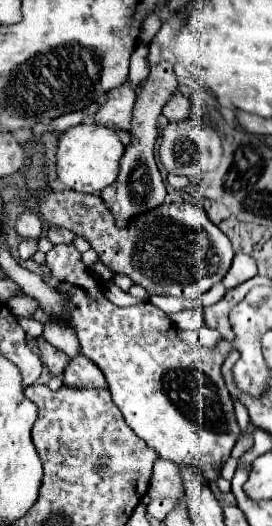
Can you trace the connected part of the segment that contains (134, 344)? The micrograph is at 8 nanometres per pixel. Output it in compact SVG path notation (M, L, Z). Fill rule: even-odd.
M54 245L54 247L46 253L46 261L44 261L42 265L48 267L48 271L50 271L46 283L48 283L54 291L58 291L60 295L66 297L64 311L66 311L68 323L76 329L76 335L78 335L82 353L84 353L92 363L96 363L98 369L104 373L104 377L106 377L106 381L108 381L108 389L110 389L110 393L112 393L112 401L120 407L120 411L122 411L122 415L124 415L128 427L130 427L138 437L142 437L152 449L156 449L156 453L158 453L160 457L168 459L168 461L174 461L174 463L190 463L190 465L196 465L196 467L200 467L198 471L204 475L206 483L208 483L208 481L214 481L214 479L218 477L218 473L220 473L222 463L230 457L230 451L232 451L232 447L234 447L234 443L236 443L236 439L238 439L238 433L240 433L240 427L238 427L236 417L234 417L234 405L232 405L232 399L230 399L230 395L228 395L228 389L226 389L224 379L222 379L222 373L220 373L220 367L222 367L224 359L228 357L228 353L234 349L234 345L232 345L230 341L220 341L220 343L214 347L214 355L212 355L210 349L204 349L204 347L202 347L202 351L198 351L198 355L196 355L188 343L184 343L184 341L180 341L180 339L176 337L176 331L174 331L174 325L172 325L170 317L168 317L164 311L160 311L158 307L150 305L150 303L142 303L142 305L136 305L136 307L126 307L126 309L116 307L116 305L110 303L110 301L106 299L106 295L102 293L100 281L92 275L92 271L90 271L88 267L84 267L84 263L82 263L82 253L80 253L74 245Z

